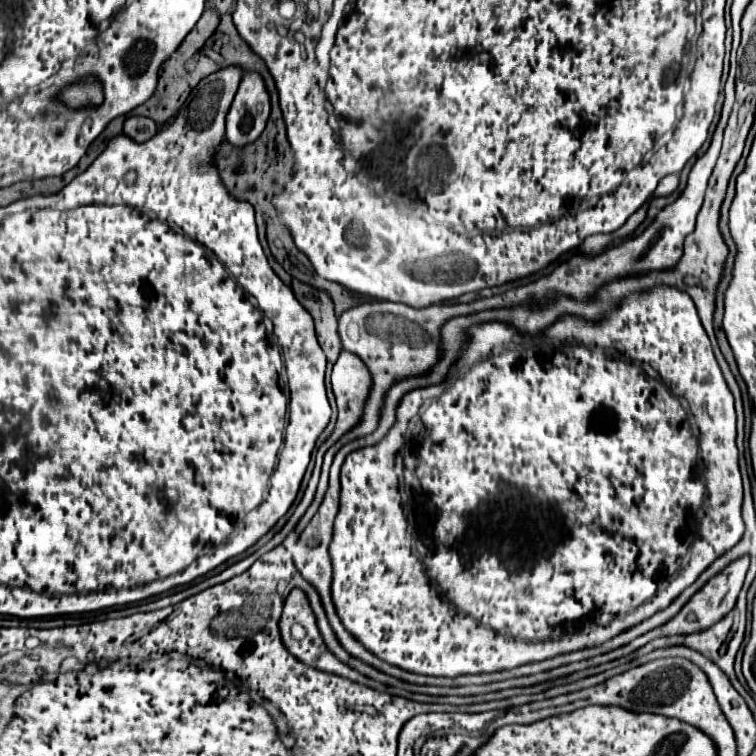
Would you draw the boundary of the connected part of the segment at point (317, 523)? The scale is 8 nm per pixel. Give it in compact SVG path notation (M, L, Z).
M334 465L334 469L330 471L330 487L328 487L328 491L326 491L326 495L324 495L324 501L322 501L318 513L312 517L312 521L306 525L306 529L304 529L304 531L300 533L300 537L298 537L298 543L296 543L296 549L294 549L294 565L296 565L296 569L300 571L300 575L302 575L310 585L316 587L316 591L318 591L318 595L320 595L320 599L322 599L326 617L328 617L328 621L330 621L336 637L344 637L344 633L348 633L348 631L342 627L342 623L340 623L340 619L338 619L338 615L336 615L336 611L334 611L334 603L332 603L332 599L330 599L332 563L330 563L330 555L328 555L328 543L330 543L330 539L332 539L332 523L334 523L334 515L336 515L336 511L338 511L338 491L340 491L340 481L338 481L338 469L336 469L336 465Z

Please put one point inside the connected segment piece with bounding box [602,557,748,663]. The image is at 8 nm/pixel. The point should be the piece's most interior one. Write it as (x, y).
(718, 597)

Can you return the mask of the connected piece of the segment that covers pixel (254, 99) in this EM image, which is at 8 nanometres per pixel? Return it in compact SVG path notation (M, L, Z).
M244 73L238 93L226 117L226 141L234 147L246 147L256 141L270 115L270 97L258 73Z

